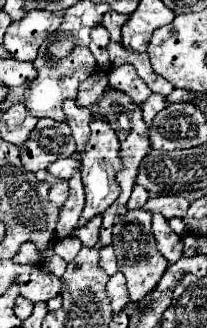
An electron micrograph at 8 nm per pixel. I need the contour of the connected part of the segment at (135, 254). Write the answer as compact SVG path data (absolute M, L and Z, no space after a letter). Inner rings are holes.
M129 210L119 224L113 228L113 248L117 254L117 264L127 278L127 290L131 296L131 304L143 310L139 304L155 290L157 282L161 280L163 272L167 270L167 262L159 256L155 248L155 238L151 236L151 212L143 210Z

